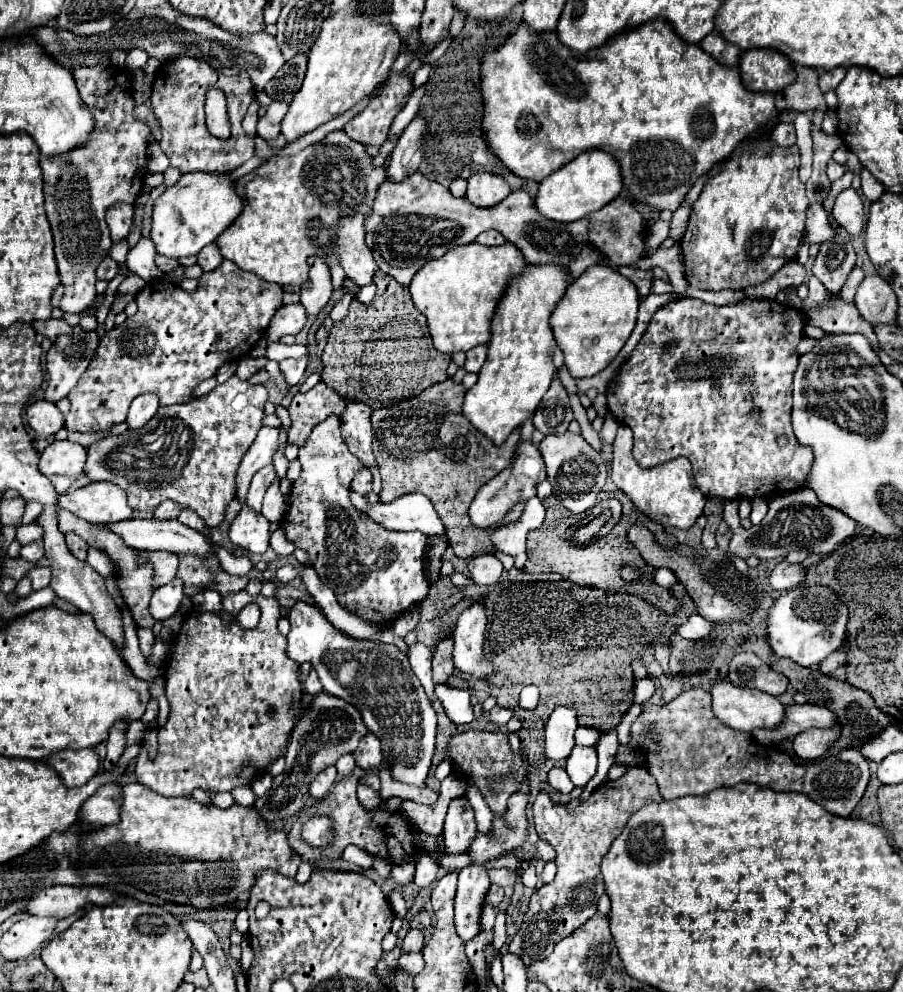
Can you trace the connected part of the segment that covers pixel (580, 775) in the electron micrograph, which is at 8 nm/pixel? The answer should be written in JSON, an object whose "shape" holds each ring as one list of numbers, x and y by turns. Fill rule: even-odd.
{"shape":[[575,746,569,754,567,774,575,786,585,786,597,772,597,748,595,746]]}

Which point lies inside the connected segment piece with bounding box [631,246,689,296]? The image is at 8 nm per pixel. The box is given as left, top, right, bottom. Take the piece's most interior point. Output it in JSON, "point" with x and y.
{"point":[671,260]}

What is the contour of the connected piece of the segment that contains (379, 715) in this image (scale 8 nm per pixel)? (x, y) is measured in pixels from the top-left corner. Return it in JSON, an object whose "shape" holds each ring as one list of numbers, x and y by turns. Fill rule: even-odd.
{"shape":[[297,600,289,612,291,620,291,632,287,634,289,646,287,654,295,662,311,662,315,672,319,674,319,680,323,684,323,690,331,696,343,698,345,702,351,702,359,712,361,718,371,734,375,734,381,742,383,750,383,762,387,764,393,780,405,782,411,786,425,786,427,776,431,770,433,750,435,750,435,728,437,728,437,714,415,676,407,656,397,650,393,644,381,644,371,640,355,640,341,630,337,630,329,618,323,614,323,610,317,604,307,604,305,600]]}

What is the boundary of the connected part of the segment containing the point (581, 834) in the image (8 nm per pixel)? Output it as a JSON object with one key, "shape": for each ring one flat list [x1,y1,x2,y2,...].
{"shape":[[629,766,621,778,603,782,587,802,571,812,567,812,565,806,555,806,547,794,537,796,533,804,533,822,539,838,547,840,557,852,557,876,551,884,543,884,531,896,525,918,509,944,511,954,517,954,525,966,533,960,547,958,561,938,573,934,597,912,597,900,605,892,599,870,601,858,607,854,617,834,621,834,629,816,641,806,659,800,661,794,657,782,653,782,651,774,643,766]]}

